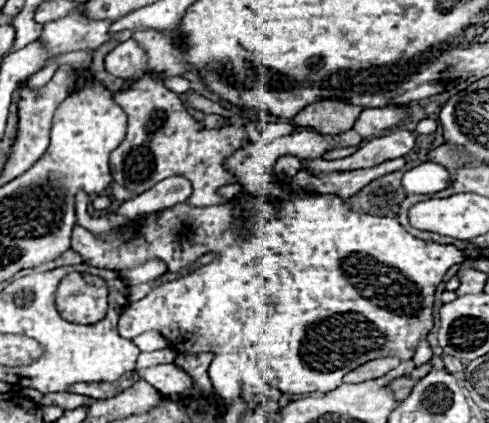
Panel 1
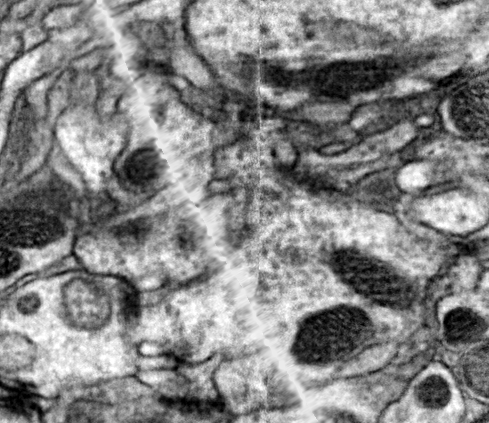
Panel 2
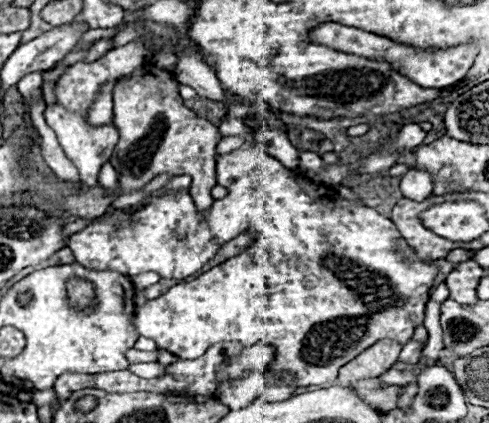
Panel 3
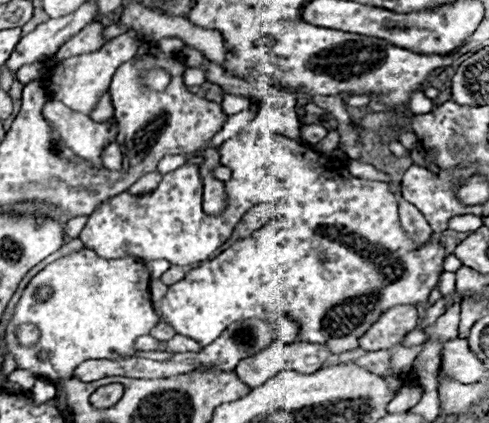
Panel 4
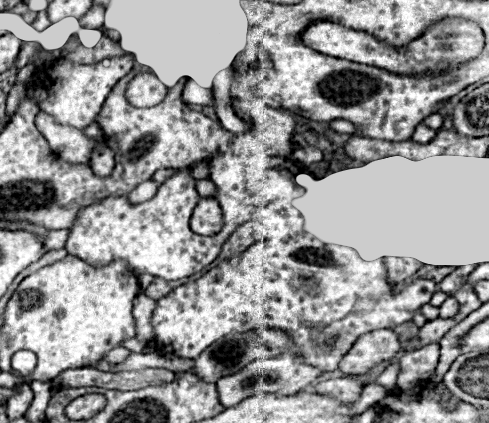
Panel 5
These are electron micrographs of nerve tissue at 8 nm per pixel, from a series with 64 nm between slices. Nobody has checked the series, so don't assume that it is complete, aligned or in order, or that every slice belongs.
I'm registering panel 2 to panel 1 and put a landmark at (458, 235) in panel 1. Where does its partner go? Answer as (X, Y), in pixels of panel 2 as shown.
(455, 229)

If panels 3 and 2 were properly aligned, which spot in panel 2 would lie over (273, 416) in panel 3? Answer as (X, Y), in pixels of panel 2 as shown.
(277, 422)

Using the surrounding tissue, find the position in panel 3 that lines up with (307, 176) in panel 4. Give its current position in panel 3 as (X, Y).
(298, 199)

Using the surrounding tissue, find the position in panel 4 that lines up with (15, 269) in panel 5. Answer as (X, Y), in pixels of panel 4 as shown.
(29, 263)

